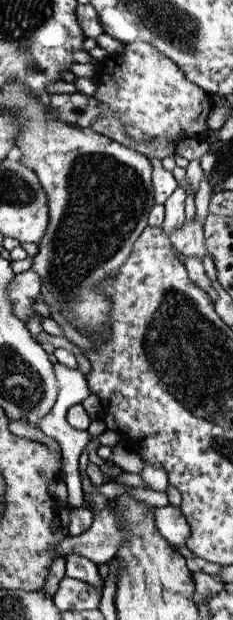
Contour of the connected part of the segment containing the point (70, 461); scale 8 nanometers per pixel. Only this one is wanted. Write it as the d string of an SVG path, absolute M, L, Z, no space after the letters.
M55 363L53 365L53 371L55 371L55 379L57 379L57 385L59 385L59 393L57 393L57 401L55 401L55 407L41 419L39 423L39 431L45 433L47 437L53 437L53 441L59 443L59 449L61 449L61 477L63 477L63 483L67 487L67 493L69 493L69 509L79 509L79 507L85 507L85 493L83 493L83 477L79 473L79 455L81 451L89 445L89 431L77 431L73 429L69 423L67 423L67 411L81 403L85 397L91 395L89 391L89 383L87 383L87 377L83 377L83 373L79 369L67 369L65 365L61 363Z

